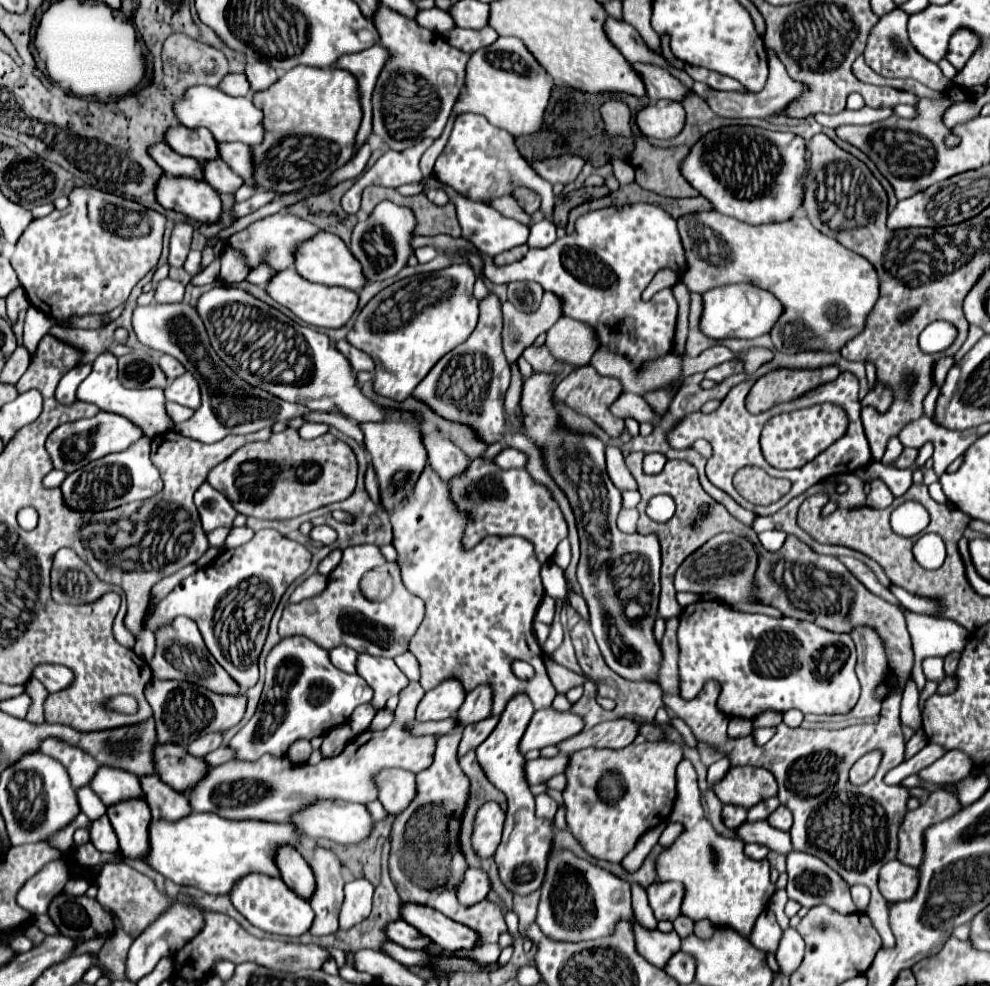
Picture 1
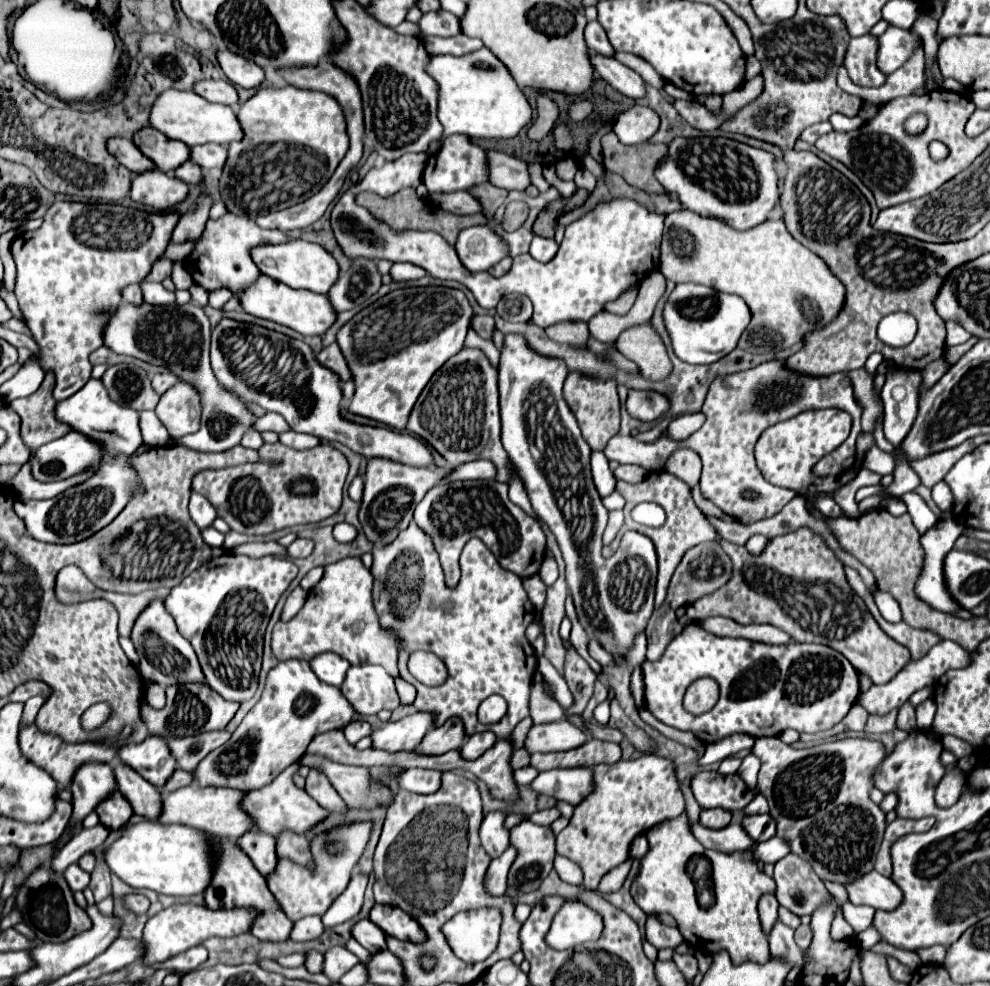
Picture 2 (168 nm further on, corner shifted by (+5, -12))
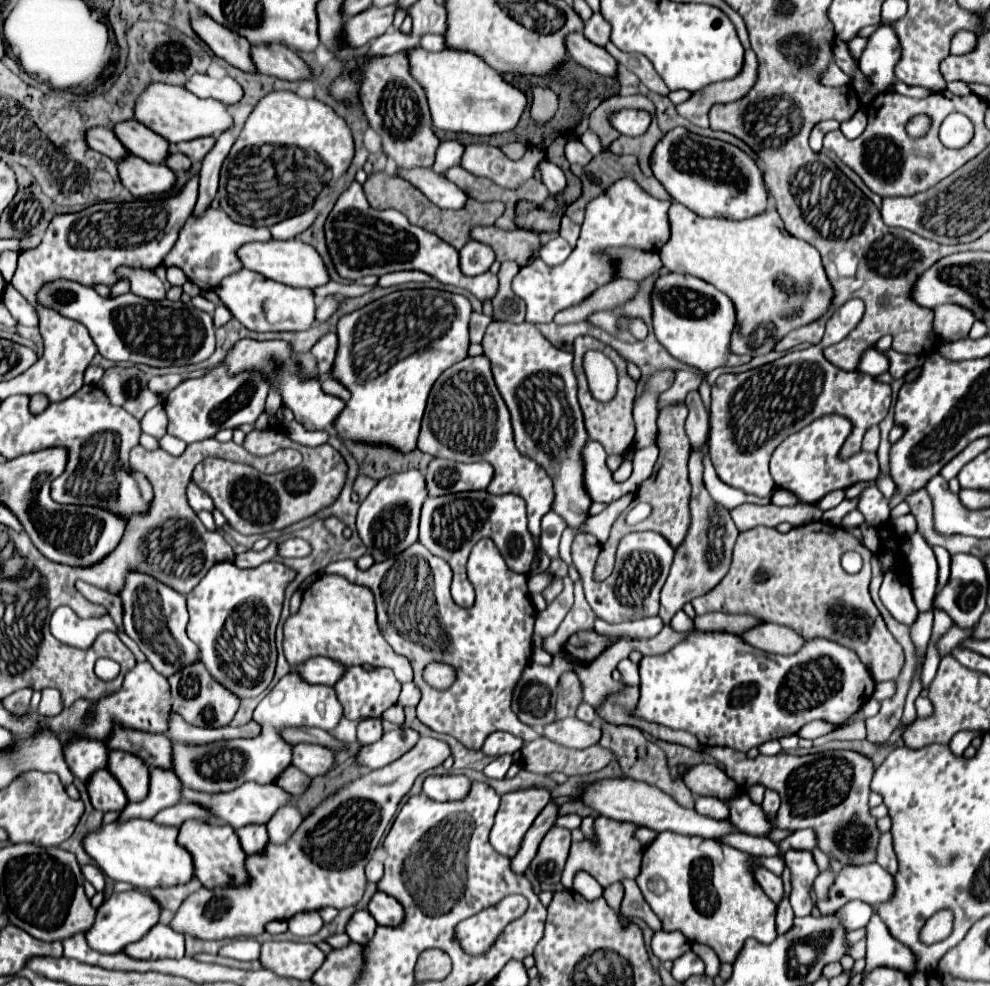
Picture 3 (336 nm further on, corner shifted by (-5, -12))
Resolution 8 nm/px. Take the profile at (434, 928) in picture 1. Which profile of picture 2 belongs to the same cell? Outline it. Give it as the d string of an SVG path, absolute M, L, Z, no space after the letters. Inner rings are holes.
M374 904L370 910L370 920L382 928L386 934L398 938L398 940L410 940L410 942L422 942L424 930L416 924L412 916L406 912L400 912L396 906L386 906L386 904Z

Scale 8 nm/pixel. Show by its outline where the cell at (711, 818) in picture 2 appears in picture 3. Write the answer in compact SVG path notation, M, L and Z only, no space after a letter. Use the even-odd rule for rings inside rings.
M698 798L696 810L702 812L704 816L714 816L716 820L728 820L730 818L728 804L718 800L718 798Z

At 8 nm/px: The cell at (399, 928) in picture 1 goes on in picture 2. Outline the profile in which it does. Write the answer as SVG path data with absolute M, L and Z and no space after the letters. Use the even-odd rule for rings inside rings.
M368 918L354 924L352 938L358 940L368 952L386 950L386 934L376 924L372 924Z

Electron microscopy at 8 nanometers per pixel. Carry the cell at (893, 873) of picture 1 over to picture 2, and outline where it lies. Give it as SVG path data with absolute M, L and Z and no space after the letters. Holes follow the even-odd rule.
M876 870L860 876L860 880L854 880L852 884L846 884L846 892L848 902L866 904L876 910L892 910L902 902L900 888Z

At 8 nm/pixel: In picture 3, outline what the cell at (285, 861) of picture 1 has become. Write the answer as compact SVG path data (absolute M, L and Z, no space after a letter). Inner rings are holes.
M246 826L238 830L238 838L242 842L242 848L246 854L262 854L270 842L268 832L264 826Z

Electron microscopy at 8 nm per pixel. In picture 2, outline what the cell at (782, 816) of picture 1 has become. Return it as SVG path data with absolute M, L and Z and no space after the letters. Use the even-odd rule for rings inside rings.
M758 814L758 816L744 816L742 828L752 836L754 842L770 840L776 834L776 824L770 814Z

